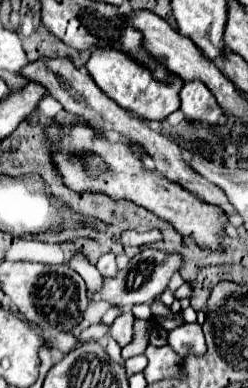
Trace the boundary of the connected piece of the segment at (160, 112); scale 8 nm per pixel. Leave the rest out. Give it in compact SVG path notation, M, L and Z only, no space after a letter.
M98 47L98 49L92 53L92 57L86 63L88 73L92 75L96 85L110 99L114 99L120 107L130 109L144 119L166 119L172 111L176 111L180 107L178 93L180 93L180 87L184 85L184 79L180 79L174 73L168 73L166 83L156 81L152 71L148 67L144 67L142 63L138 63L136 59L132 59L128 53L118 51L114 47Z

